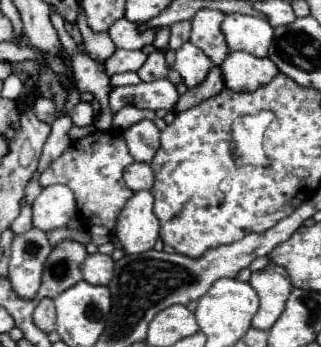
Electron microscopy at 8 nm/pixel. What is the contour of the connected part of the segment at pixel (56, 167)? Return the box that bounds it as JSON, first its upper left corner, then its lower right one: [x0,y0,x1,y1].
[40,131,134,231]

